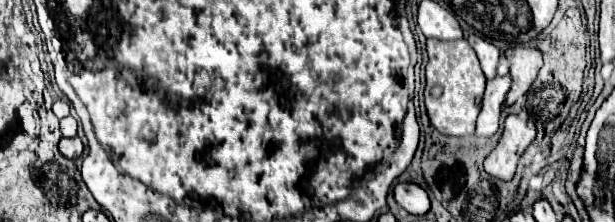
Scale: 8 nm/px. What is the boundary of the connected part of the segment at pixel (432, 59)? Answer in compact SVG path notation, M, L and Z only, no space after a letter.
M427 38L427 86L425 86L425 106L431 124L449 136L469 136L475 132L475 120L481 108L481 98L485 90L485 76L479 68L477 54L465 38L455 42L441 42Z

